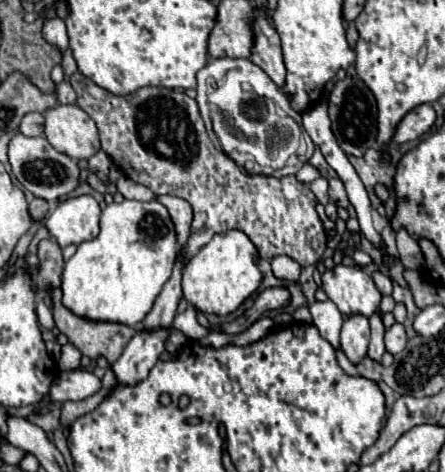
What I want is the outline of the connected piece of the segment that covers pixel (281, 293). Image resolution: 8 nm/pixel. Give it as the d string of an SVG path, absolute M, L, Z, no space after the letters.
M275 287L275 289L265 289L259 293L259 297L255 299L253 307L247 309L245 317L249 323L253 323L255 319L259 319L261 315L265 315L271 309L279 309L283 305L289 303L289 291L285 287Z

